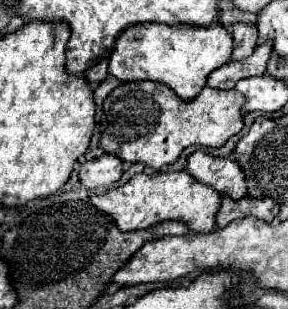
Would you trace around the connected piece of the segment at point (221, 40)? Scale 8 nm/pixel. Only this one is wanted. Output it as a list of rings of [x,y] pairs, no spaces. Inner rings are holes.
[[[137,24],[117,38],[109,56],[109,74],[121,82],[159,82],[169,86],[181,100],[193,100],[205,88],[207,76],[229,62],[231,50],[233,38],[221,24],[207,28]]]

